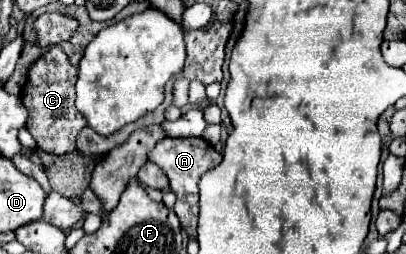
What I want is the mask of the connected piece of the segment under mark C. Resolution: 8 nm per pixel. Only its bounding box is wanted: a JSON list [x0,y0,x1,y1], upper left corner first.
[21,47,87,155]

